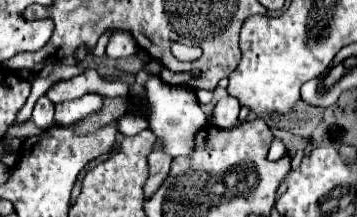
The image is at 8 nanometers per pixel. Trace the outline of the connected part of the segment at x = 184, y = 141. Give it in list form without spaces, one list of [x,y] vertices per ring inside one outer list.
[[[151,76],[145,90],[149,102],[153,104],[149,126],[157,134],[157,138],[161,138],[163,152],[171,158],[191,156],[195,152],[195,134],[207,126],[207,116],[199,108],[195,92],[191,88],[171,88],[169,84],[163,84],[159,76]]]

